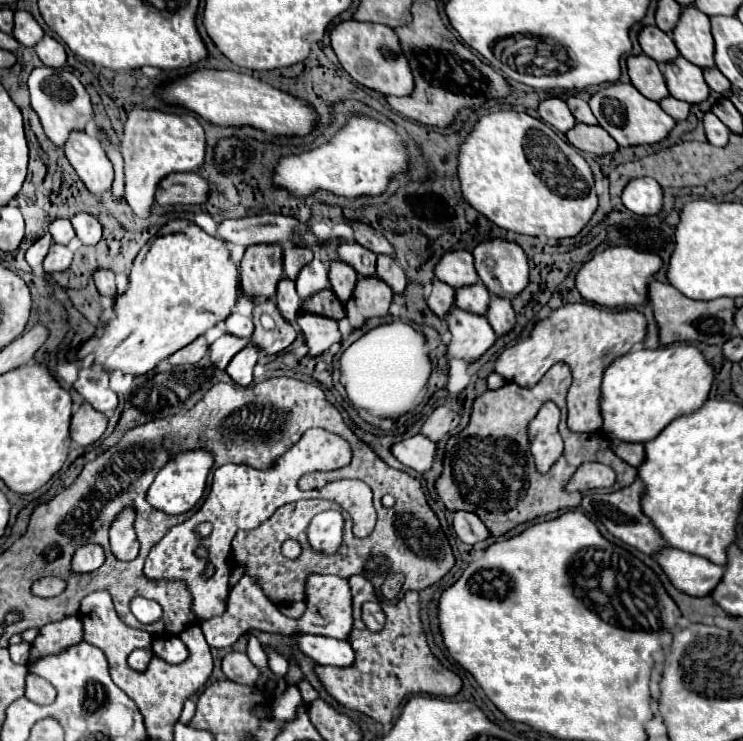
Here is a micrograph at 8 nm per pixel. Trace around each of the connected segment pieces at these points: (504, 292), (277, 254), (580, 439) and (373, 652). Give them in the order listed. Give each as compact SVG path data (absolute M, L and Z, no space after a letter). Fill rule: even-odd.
M485 241L473 251L475 267L489 289L489 293L497 297L513 299L525 291L529 285L529 263L523 249L509 241ZM485 257L491 257L495 261L495 267L489 271L483 263Z
M251 245L239 265L239 287L251 303L257 299L275 297L277 281L283 279L281 259L283 249L279 245Z
M563 363L551 367L551 371L531 389L521 389L515 383L505 383L501 389L487 391L475 399L469 427L459 435L451 437L445 447L445 469L441 479L435 483L437 493L449 511L471 511L477 513L493 535L501 537L513 527L533 521L541 515L579 507L583 499L581 493L565 491L567 481L587 461L607 463L617 473L617 485L613 489L623 489L631 485L635 477L635 467L627 465L611 451L609 437L599 437L599 433L571 433L567 423L561 423L559 431L565 435L565 453L555 463L549 473L539 473L535 469L533 457L529 455L527 425L545 401L555 401L563 415L567 413L567 391L571 387L571 369Z
M411 591L395 605L383 603L387 621L381 631L373 633L365 625L355 625L349 641L357 653L357 661L351 667L317 667L317 675L323 681L329 695L333 695L347 709L361 711L379 723L391 723L393 711L407 695L427 693L435 697L455 697L461 691L463 681L449 671L433 653L427 643L427 635L421 625L421 599L417 591ZM375 667L381 669L377 675Z

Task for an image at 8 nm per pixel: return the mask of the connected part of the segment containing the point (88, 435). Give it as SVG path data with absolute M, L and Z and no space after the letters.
M83 403L71 419L71 439L81 445L93 445L107 429L107 417L103 413L99 413L97 409L93 409L91 405Z

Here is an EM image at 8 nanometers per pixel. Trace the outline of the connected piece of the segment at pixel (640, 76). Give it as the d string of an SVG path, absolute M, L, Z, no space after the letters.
M631 55L627 59L627 69L629 69L629 77L633 87L649 97L651 101L661 101L665 97L669 97L669 89L665 83L665 77L657 65L657 61L653 61L647 55Z

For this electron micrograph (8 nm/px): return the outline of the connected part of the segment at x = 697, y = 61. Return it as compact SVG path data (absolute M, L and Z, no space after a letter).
M685 7L671 37L687 61L701 69L715 67L715 41L711 35L709 17L705 17L705 13L695 7Z

